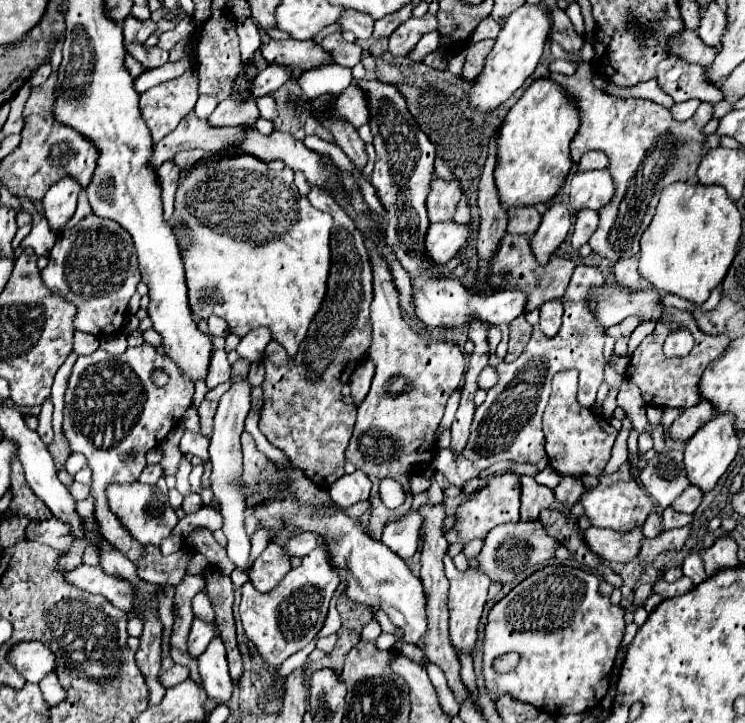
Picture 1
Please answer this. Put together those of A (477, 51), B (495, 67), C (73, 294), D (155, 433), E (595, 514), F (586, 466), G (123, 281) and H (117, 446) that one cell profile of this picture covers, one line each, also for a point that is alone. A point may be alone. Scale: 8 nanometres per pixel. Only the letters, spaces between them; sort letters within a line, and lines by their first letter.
A
B
C G
D H
E
F

